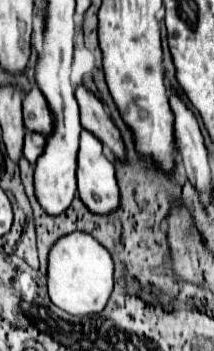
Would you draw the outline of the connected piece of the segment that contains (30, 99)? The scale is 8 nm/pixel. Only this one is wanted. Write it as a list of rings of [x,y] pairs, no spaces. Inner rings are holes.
[[[33,87],[27,93],[27,97],[23,101],[23,119],[25,119],[25,127],[29,131],[41,133],[45,137],[49,137],[53,133],[55,119],[49,109],[49,103],[43,97],[43,93],[39,91],[39,87]]]

